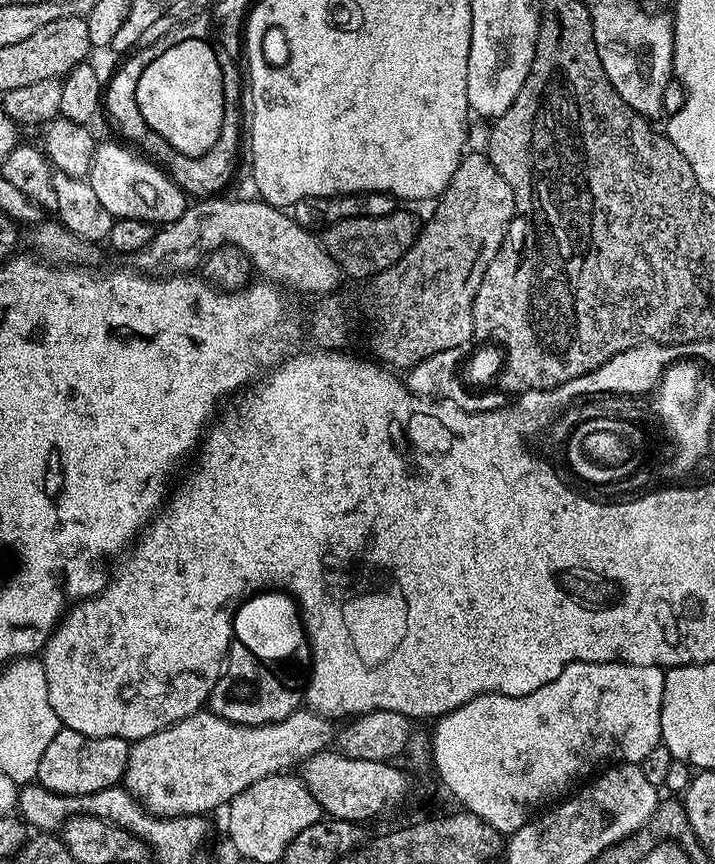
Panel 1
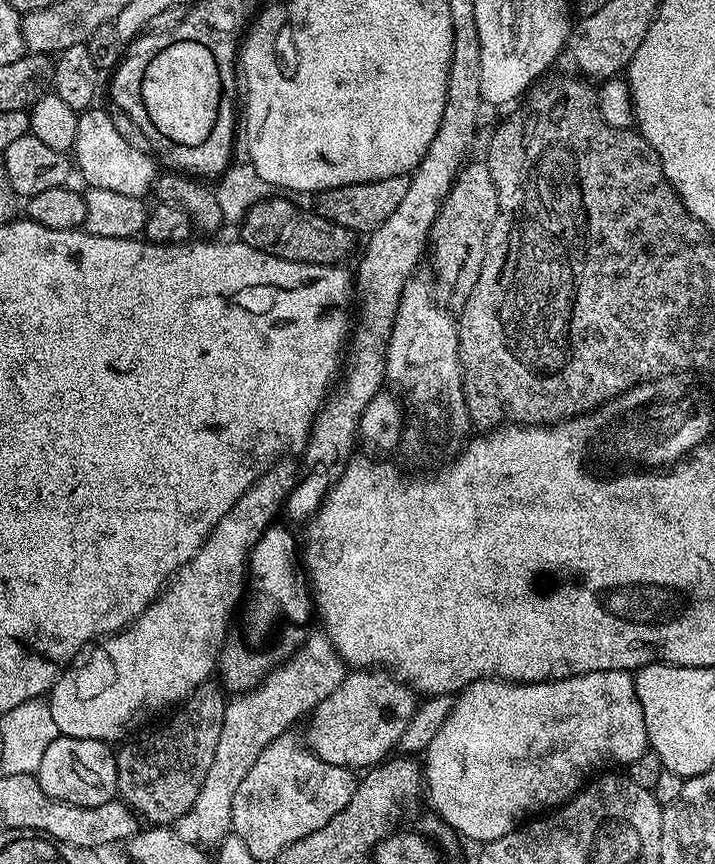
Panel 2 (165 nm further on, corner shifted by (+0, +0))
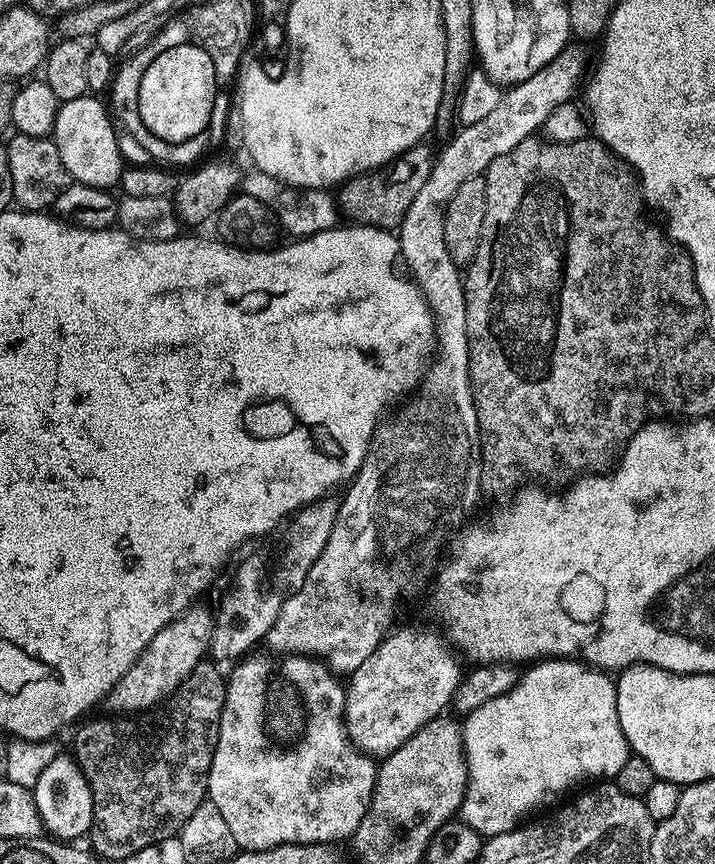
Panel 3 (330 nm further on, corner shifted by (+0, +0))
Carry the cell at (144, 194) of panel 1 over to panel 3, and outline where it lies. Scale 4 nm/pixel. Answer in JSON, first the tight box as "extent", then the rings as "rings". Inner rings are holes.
{"extent":[50,94,126,189],"rings":[[[89,94],[61,103],[50,136],[58,146],[62,166],[66,166],[75,183],[111,189],[119,185],[120,173],[126,167],[126,161],[120,157],[120,140],[116,137],[116,132],[118,133],[117,125],[105,101]]]}

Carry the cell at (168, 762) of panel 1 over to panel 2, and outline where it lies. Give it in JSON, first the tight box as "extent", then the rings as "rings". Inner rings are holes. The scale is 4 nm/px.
{"extent":[306,670,418,770],"rings":[[[352,670],[334,694],[322,698],[307,717],[306,743],[322,762],[349,770],[367,770],[387,759],[418,707],[417,693],[388,670]]]}

